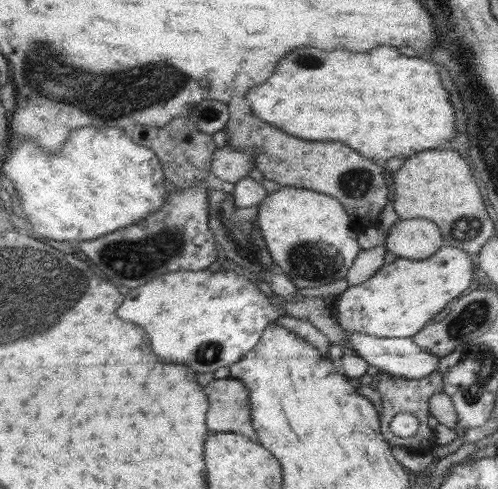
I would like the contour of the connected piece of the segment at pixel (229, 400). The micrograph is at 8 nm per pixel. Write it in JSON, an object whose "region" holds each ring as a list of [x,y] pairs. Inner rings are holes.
{"region":[[[230,376],[212,380],[204,392],[210,400],[206,426],[212,432],[236,433],[258,443],[251,421],[249,390],[241,380]]]}

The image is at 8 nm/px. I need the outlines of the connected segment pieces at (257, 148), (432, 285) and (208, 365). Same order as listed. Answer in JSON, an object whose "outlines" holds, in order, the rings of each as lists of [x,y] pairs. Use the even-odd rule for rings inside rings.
{"outlines":[[[[252,112],[244,114],[242,120],[229,118],[225,131],[228,145],[255,156],[255,168],[262,172],[263,178],[274,180],[280,186],[305,188],[339,200],[352,219],[351,228],[357,234],[380,222],[379,216],[389,194],[383,163],[371,161],[338,141],[314,142],[287,135]]],[[[444,244],[424,260],[398,257],[382,266],[363,284],[348,286],[336,296],[331,306],[334,316],[346,332],[368,334],[374,338],[412,338],[449,302],[474,287],[474,263],[473,255]]],[[[228,266],[225,272],[212,271],[208,268],[160,276],[158,280],[152,280],[140,288],[130,290],[126,294],[124,304],[116,310],[116,316],[142,326],[152,340],[154,352],[166,362],[186,364],[196,372],[214,372],[221,366],[229,367],[237,363],[260,342],[260,337],[268,324],[286,314],[281,308],[272,305],[270,298],[262,293],[246,274]]]]}

